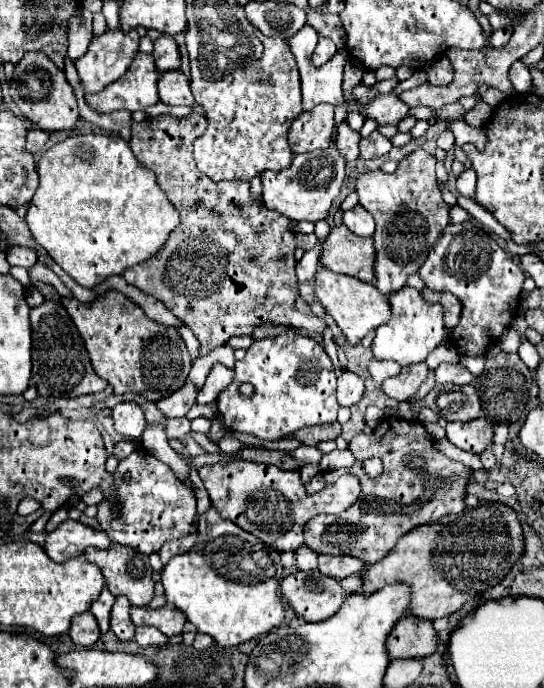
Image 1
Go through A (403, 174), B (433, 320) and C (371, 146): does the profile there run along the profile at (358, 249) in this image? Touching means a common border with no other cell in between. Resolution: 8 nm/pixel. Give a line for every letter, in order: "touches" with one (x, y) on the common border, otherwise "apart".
A: touches (374, 259)
B: apart
C: apart

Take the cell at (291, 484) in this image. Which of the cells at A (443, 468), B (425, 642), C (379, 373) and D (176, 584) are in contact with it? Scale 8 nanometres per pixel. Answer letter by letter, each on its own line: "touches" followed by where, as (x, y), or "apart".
A: touches (323, 489)
B: apart
C: apart
D: touches (245, 530)

